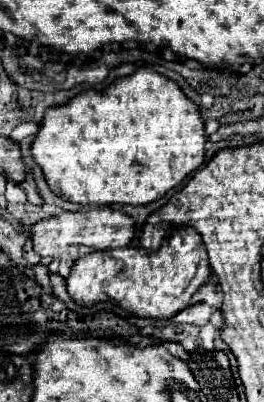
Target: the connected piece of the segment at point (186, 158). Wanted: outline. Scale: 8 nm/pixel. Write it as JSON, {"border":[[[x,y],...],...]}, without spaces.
{"border":[[[140,67],[140,71],[120,77],[108,89],[84,91],[64,105],[48,107],[30,153],[40,165],[48,187],[66,201],[82,205],[146,205],[160,199],[202,165],[206,143],[202,125],[196,103],[182,93],[178,83],[148,67]]]}

